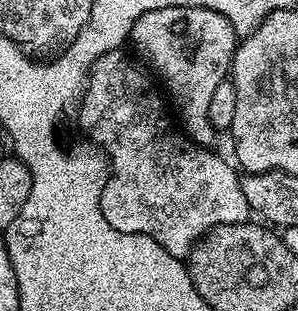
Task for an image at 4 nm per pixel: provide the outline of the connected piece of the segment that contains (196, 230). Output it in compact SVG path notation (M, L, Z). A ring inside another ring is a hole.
M181 132L177 137L158 137L158 177L118 177L118 181L106 180L100 199L104 219L108 219L110 226L121 233L139 233L156 239L156 243L160 243L168 255L179 259L189 258L194 246L218 225L249 222L252 214L248 199L244 199L239 170L233 164L230 166L224 158L210 152L214 151L194 144Z

